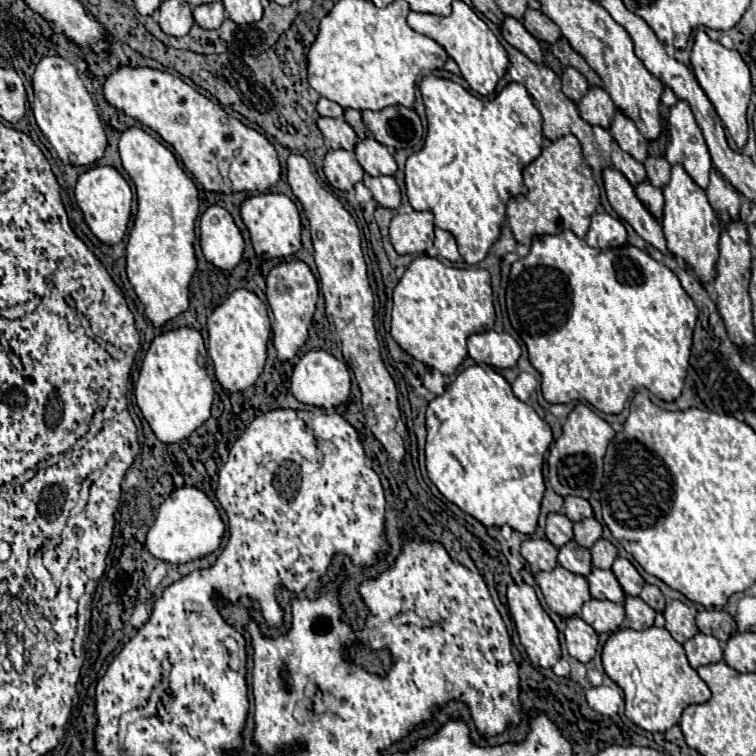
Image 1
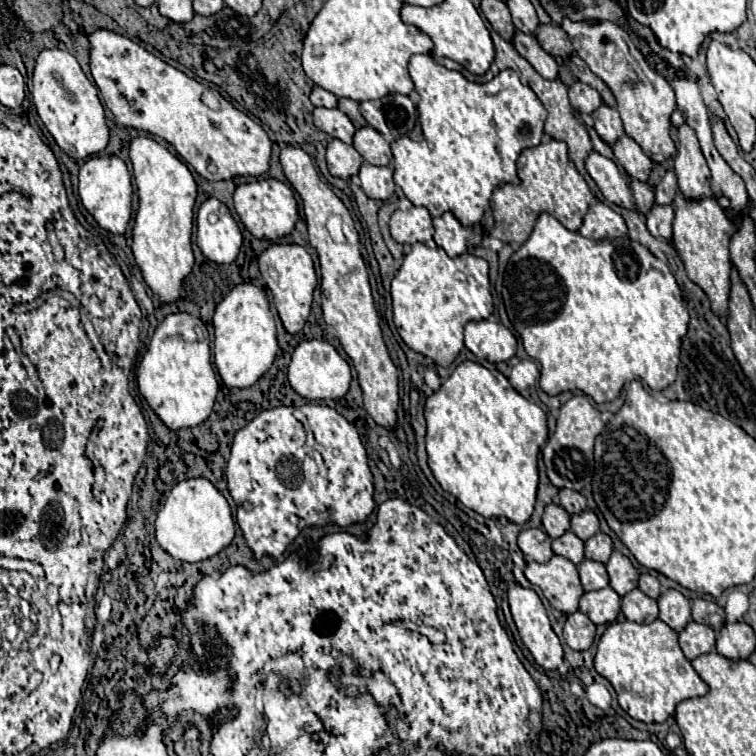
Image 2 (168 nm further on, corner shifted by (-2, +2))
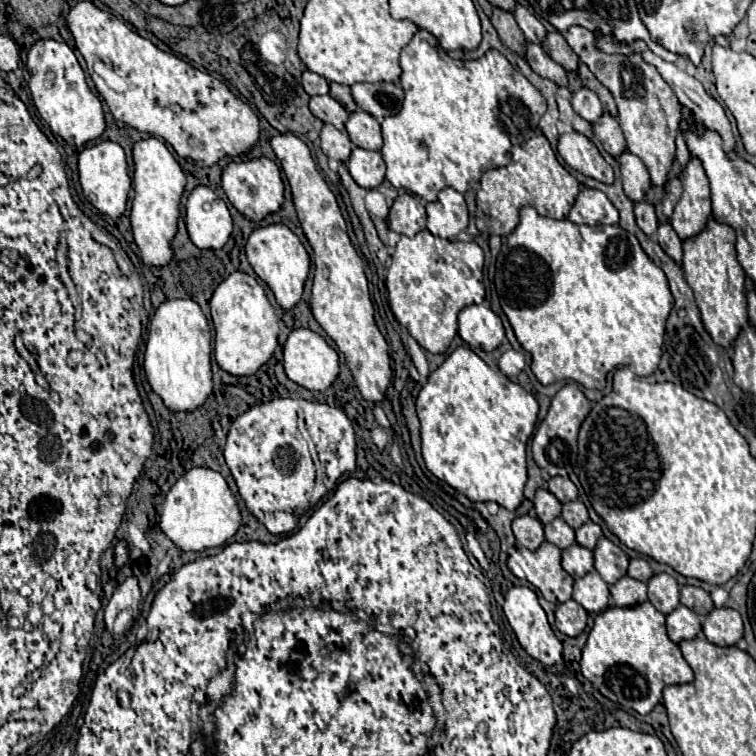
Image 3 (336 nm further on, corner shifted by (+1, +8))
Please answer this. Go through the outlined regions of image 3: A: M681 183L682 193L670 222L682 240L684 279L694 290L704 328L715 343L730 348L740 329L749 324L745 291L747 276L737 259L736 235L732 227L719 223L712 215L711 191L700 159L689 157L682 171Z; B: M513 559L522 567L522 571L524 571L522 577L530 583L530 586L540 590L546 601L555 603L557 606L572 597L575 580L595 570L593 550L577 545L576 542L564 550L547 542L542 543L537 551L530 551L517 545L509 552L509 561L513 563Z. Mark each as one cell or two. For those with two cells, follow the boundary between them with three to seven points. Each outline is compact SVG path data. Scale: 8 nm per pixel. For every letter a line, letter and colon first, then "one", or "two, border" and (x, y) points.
A: two, border (712, 215), (698, 232), (682, 240)
B: two, border (562, 550), (561, 566), (574, 580)

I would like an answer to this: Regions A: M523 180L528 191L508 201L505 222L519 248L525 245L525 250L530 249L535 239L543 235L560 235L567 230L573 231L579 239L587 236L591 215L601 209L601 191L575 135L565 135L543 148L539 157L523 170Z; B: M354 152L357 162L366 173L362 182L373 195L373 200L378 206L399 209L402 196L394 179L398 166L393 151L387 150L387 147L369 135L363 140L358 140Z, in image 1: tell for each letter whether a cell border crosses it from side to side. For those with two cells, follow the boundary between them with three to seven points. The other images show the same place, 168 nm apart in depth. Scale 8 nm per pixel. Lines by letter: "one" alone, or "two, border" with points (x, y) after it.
A: one
B: two, border (366, 174), (380, 174), (393, 176)

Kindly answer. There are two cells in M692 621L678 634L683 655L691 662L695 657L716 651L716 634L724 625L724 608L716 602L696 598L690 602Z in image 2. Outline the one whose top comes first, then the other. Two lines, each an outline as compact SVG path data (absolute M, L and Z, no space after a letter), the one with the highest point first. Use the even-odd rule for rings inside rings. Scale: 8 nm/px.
M696 598L690 602L692 611L692 620L696 623L710 625L714 632L718 633L724 625L724 608L718 606L716 602L706 601L706 599Z
M689 621L678 634L679 647L691 662L699 655L716 651L716 634L710 625Z

